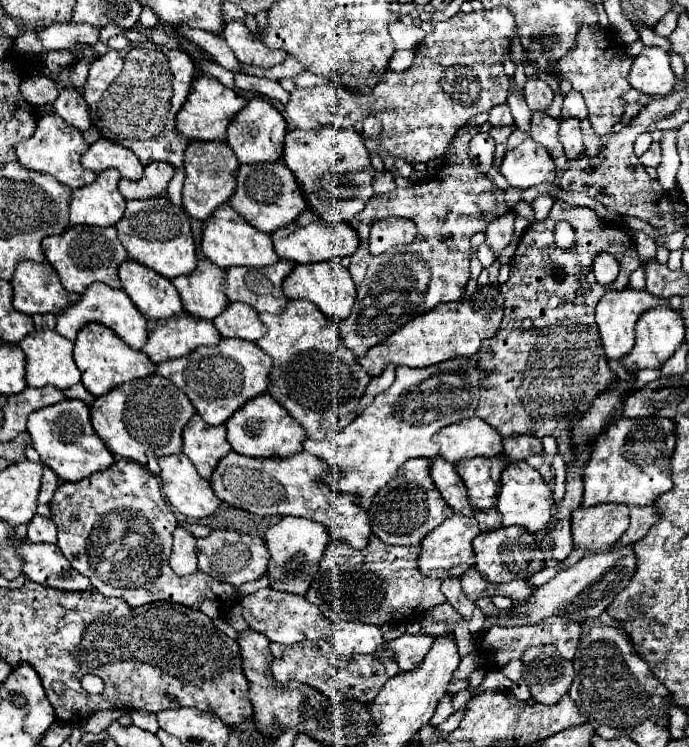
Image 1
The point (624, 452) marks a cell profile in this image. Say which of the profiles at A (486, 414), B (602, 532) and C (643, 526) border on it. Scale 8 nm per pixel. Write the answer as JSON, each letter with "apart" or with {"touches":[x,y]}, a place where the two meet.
{"A":{"touches":[581,478]},"B":{"touches":[607,502]},"C":{"touches":[643,505]}}

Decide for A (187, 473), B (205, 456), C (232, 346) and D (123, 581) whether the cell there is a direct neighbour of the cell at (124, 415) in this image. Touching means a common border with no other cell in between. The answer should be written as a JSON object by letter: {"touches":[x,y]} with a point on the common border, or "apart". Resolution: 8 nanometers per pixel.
{"A":{"touches":[161,458]},"B":{"touches":[182,431]},"C":{"touches":[179,389]},"D":{"touches":[138,463]}}

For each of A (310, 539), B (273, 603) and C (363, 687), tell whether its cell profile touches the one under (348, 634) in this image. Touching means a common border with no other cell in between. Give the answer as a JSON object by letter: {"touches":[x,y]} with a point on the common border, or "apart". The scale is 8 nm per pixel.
{"A":"apart","B":{"touches":[332,632]},"C":{"touches":[346,654]}}

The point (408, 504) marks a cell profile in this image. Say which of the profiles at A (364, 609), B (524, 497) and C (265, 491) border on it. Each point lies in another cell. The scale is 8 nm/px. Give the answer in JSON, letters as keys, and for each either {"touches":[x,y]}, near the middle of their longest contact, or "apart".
{"A":{"touches":[393,544]},"B":"apart","C":{"touches":[369,521]}}

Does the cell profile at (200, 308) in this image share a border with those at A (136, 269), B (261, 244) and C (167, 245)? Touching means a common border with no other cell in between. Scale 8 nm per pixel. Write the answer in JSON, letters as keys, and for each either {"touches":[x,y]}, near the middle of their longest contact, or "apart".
{"A":{"touches":[179,294]},"B":{"touches":[215,264]},"C":{"touches":[186,273]}}

